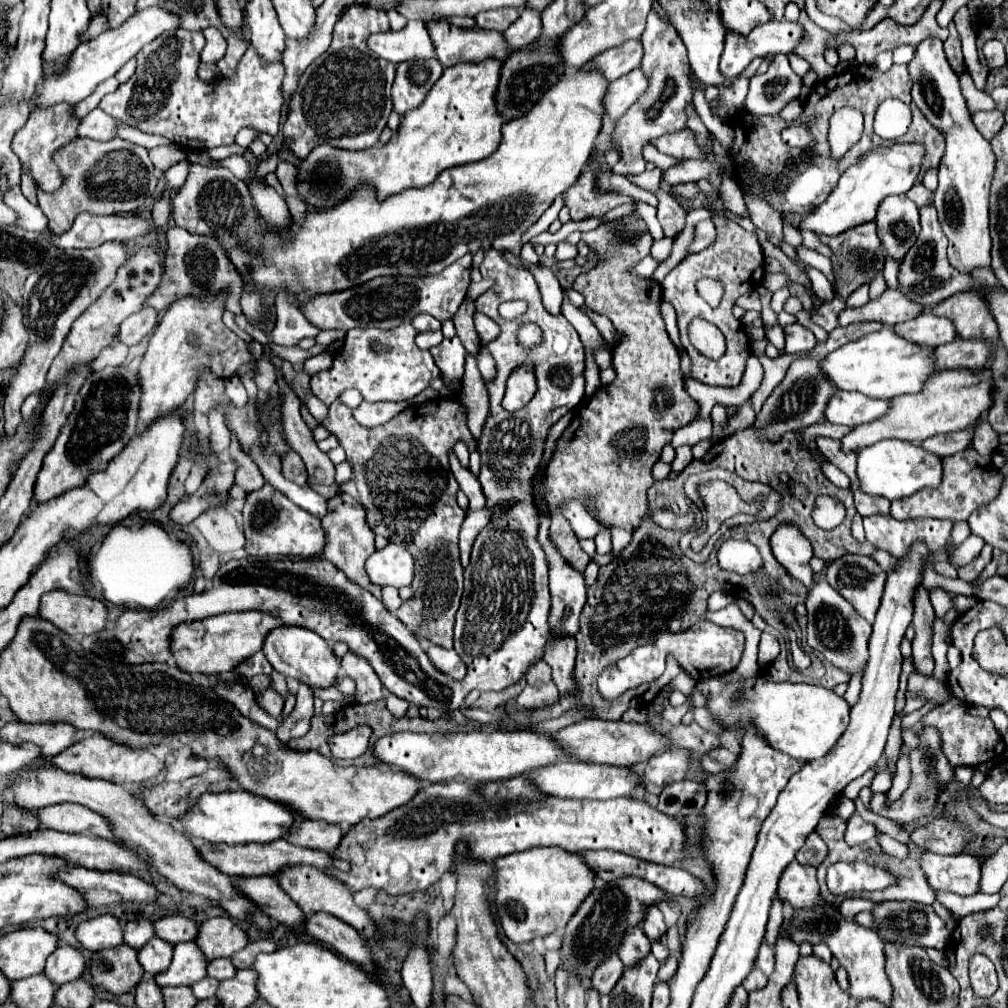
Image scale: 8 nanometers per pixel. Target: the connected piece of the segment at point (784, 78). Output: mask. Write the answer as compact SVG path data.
M775 55L767 73L755 75L749 85L745 109L755 115L779 113L789 101L799 97L803 81L789 67L785 55Z

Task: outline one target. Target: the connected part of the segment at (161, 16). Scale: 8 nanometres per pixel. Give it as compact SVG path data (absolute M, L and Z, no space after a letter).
M147 7L143 11L137 11L121 27L103 31L97 39L91 39L91 41L81 43L77 47L77 51L71 55L71 61L69 61L67 69L63 73L59 73L57 77L53 75L49 81L43 81L41 87L35 93L35 99L29 105L31 107L37 107L37 105L55 105L55 103L71 103L71 105L77 105L81 99L85 99L87 95L91 95L101 81L113 77L147 43L151 43L161 33L171 31L171 29L177 29L177 27L179 27L177 15L167 13L165 9Z

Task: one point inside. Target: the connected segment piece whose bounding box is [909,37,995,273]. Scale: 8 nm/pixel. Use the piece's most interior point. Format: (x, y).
(962, 199)

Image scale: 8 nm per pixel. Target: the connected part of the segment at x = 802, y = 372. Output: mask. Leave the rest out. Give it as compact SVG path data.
M879 321L853 323L853 325L847 325L847 327L835 327L835 329L829 333L829 339L827 339L825 343L817 345L817 347L811 351L809 357L803 357L803 359L793 361L791 367L789 367L789 371L787 371L787 375L785 375L785 379L773 389L773 393L769 395L769 399L765 401L761 413L757 415L757 419L755 419L755 423L753 423L753 425L761 431L761 435L763 435L765 439L769 439L769 441L777 441L777 439L779 439L783 433L787 433L787 431L795 431L795 429L799 429L799 427L807 427L807 425L817 423L817 421L823 417L823 409L825 409L829 397L835 393L835 385L831 385L831 383L823 377L823 373L819 371L819 365L817 365L817 363L819 363L827 353L839 349L841 345L845 345L845 343L849 343L849 341L855 341L855 339L867 335L867 333L879 331L879 329L883 329L883 327L885 327L885 325L879 323Z

